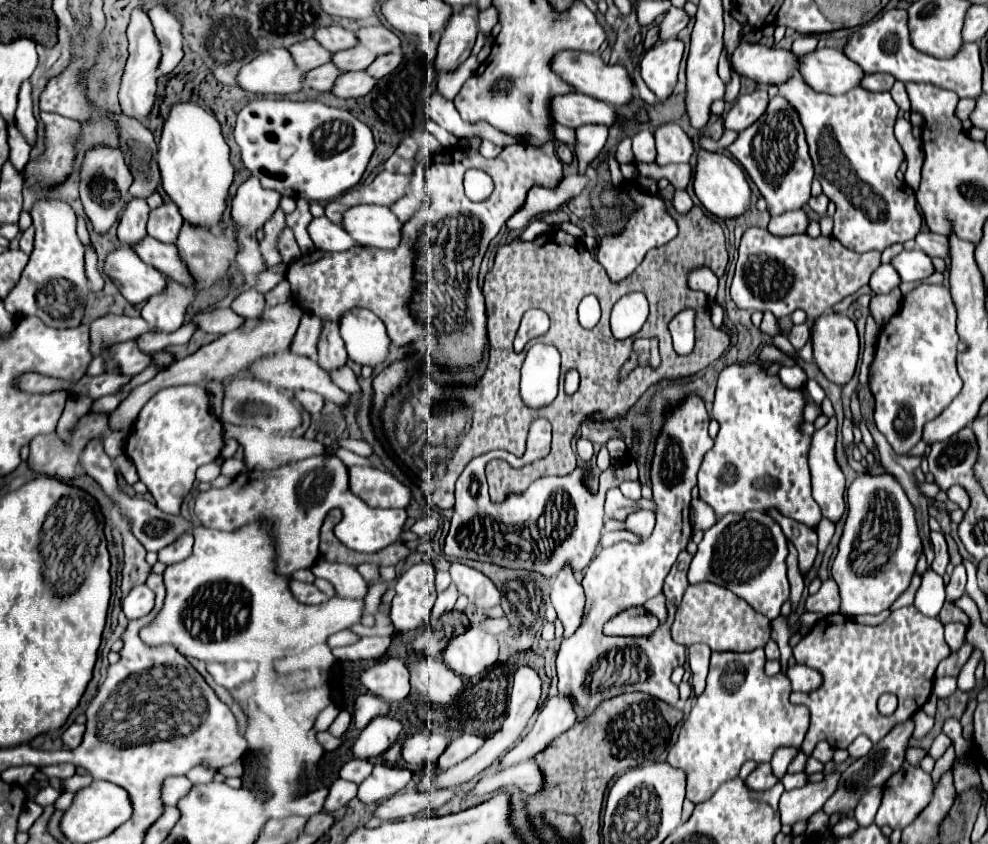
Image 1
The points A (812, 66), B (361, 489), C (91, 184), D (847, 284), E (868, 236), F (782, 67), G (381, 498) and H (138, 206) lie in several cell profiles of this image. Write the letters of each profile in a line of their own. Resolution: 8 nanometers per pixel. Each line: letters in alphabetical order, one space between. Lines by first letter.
A
B G
C
D
E
F
H

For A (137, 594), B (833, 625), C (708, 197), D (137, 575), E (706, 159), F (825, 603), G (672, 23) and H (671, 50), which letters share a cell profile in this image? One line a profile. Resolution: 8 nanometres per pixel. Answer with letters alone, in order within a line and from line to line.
A
B
C E
D
F
G
H

